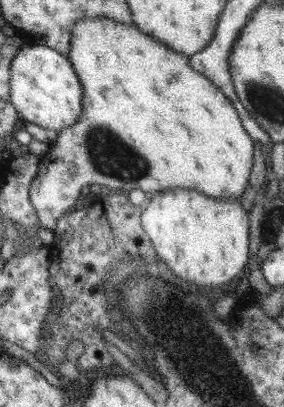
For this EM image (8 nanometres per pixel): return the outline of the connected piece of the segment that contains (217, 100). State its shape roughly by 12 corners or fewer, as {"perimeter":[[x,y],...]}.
{"perimeter":[[70,30],[82,112],[39,158],[52,231],[82,186],[240,201],[254,144],[188,57]]}

